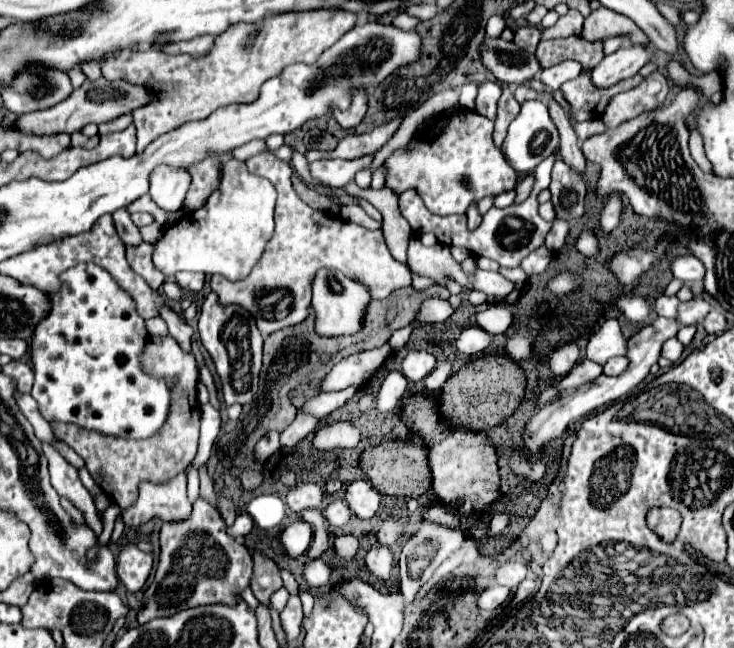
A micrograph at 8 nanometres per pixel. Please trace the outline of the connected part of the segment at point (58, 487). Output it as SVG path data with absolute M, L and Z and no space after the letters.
M42 442L42 452L48 458L50 482L52 482L54 490L60 496L70 498L74 502L74 506L78 506L80 510L86 510L86 518L90 518L90 526L94 526L94 530L98 530L98 522L94 522L96 506L94 506L90 492L80 482L78 470L72 464L68 464L48 442Z

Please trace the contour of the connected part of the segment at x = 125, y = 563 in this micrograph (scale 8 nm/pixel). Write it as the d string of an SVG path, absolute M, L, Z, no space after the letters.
M126 542L118 554L116 572L130 592L138 592L152 572L152 556L138 550L134 542Z

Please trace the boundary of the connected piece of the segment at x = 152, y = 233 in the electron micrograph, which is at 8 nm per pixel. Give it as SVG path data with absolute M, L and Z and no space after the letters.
M158 222L140 228L140 234L142 234L142 238L144 238L148 244L156 244L156 242L162 238L162 232L164 232L164 226L158 224Z

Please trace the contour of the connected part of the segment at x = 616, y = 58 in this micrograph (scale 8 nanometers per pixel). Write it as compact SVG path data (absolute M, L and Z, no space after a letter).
M624 46L624 48L616 50L614 54L606 56L590 72L590 80L594 86L610 88L610 86L614 86L614 82L632 78L650 60L652 60L650 46Z

